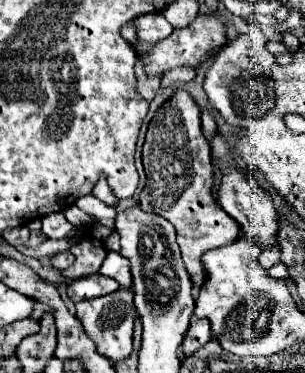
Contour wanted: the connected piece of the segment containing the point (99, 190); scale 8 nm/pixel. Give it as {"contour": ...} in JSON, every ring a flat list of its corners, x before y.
{"contour":[[100,181,100,183,96,185,96,189,92,191,92,195,98,197,100,201,104,201,104,203,110,205,110,207,116,207,116,205,118,205,118,199,112,195,112,191,108,189,108,183,106,183,106,181]]}

